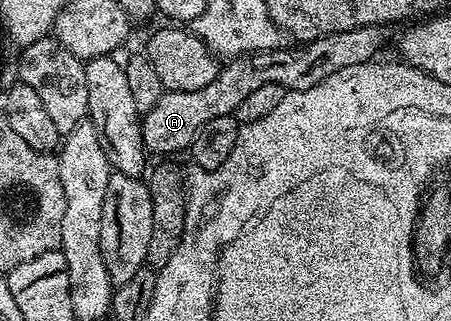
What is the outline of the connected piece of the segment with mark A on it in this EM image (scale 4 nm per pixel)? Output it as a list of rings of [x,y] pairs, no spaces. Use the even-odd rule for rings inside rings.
[[[360,26],[351,28],[347,32],[335,32],[322,38],[306,41],[304,44],[298,45],[301,46],[298,50],[285,50],[286,48],[262,50],[260,54],[246,54],[232,59],[228,64],[222,65],[218,69],[215,80],[211,80],[211,84],[207,84],[207,88],[195,88],[195,92],[170,90],[159,100],[159,104],[155,104],[155,108],[151,108],[143,115],[141,131],[146,151],[150,155],[165,154],[161,156],[173,156],[169,154],[177,154],[180,150],[181,153],[188,151],[195,136],[199,136],[199,128],[203,128],[203,124],[215,120],[215,116],[236,115],[239,104],[243,104],[244,98],[251,96],[251,92],[255,92],[255,88],[263,88],[263,84],[279,84],[285,91],[302,90],[319,84],[319,80],[327,80],[327,76],[331,76],[331,72],[340,72],[342,68],[351,68],[351,64],[372,62],[378,57],[377,49],[385,42],[385,32],[387,32],[385,26]]]

